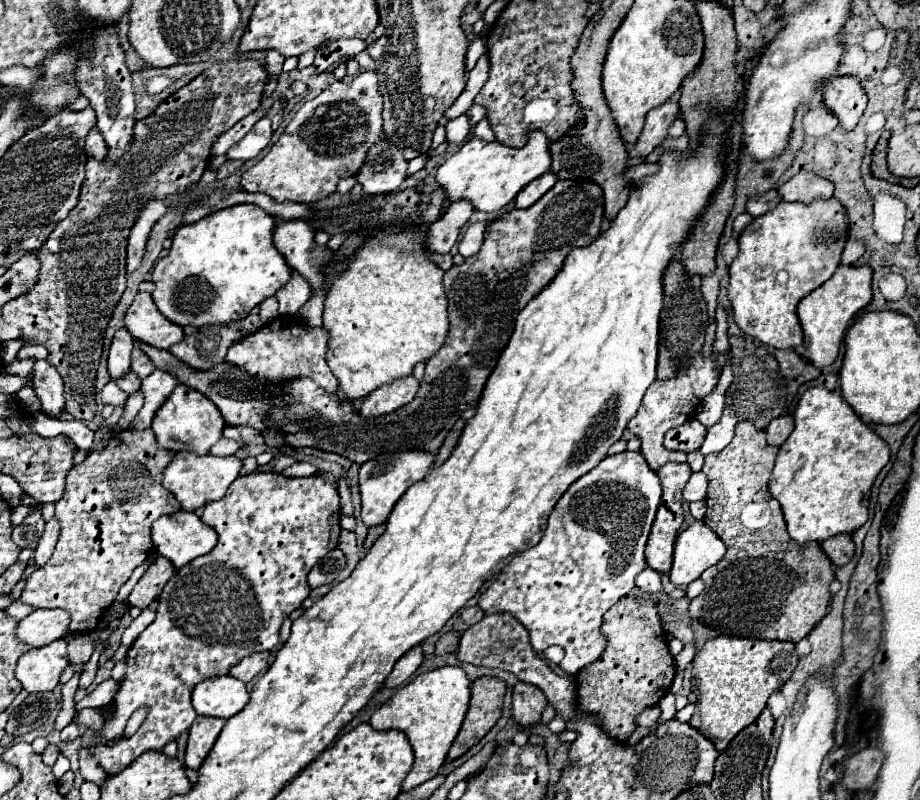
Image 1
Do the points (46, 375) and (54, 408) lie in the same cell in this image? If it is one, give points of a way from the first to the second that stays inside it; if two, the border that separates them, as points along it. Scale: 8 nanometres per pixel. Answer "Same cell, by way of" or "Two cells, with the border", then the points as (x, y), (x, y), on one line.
Same cell, by way of (57, 401)

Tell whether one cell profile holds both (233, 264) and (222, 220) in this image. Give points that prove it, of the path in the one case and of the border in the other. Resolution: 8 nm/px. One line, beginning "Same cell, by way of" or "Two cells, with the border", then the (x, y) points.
Same cell, by way of (225, 244)

